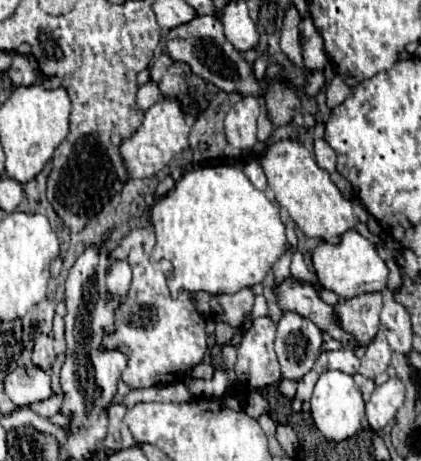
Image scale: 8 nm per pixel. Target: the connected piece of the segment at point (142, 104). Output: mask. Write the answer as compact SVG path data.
M146 82L144 86L140 86L138 96L136 96L136 106L140 110L148 110L152 104L156 104L156 100L160 98L160 88L156 82Z

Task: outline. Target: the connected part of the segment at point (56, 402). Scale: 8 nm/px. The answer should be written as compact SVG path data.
M58 394L58 396L50 396L50 398L40 400L40 402L34 402L34 404L30 404L28 408L34 410L36 414L44 416L44 418L50 418L50 416L58 414L58 410L60 410L60 402L62 402L62 394Z

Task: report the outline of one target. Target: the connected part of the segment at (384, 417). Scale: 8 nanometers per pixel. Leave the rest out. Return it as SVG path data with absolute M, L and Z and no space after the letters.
M390 378L386 384L376 386L370 402L366 404L366 420L372 430L382 430L392 422L392 416L404 402L404 384L400 378Z

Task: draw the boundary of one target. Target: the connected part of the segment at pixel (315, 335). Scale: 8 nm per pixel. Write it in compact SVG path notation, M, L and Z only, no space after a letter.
M296 312L282 314L276 332L276 356L284 378L300 380L318 358L320 346L322 332L312 320Z

